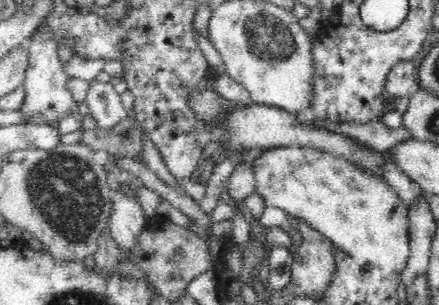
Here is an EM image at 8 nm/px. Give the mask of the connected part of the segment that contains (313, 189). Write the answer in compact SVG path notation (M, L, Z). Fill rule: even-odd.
M310 147L268 148L254 161L256 193L264 198L264 205L277 207L287 214L306 220L310 226L330 239L334 247L344 250L354 259L374 264L390 273L400 274L410 257L409 209L400 200L398 192L378 174L370 174L350 160L336 154Z

